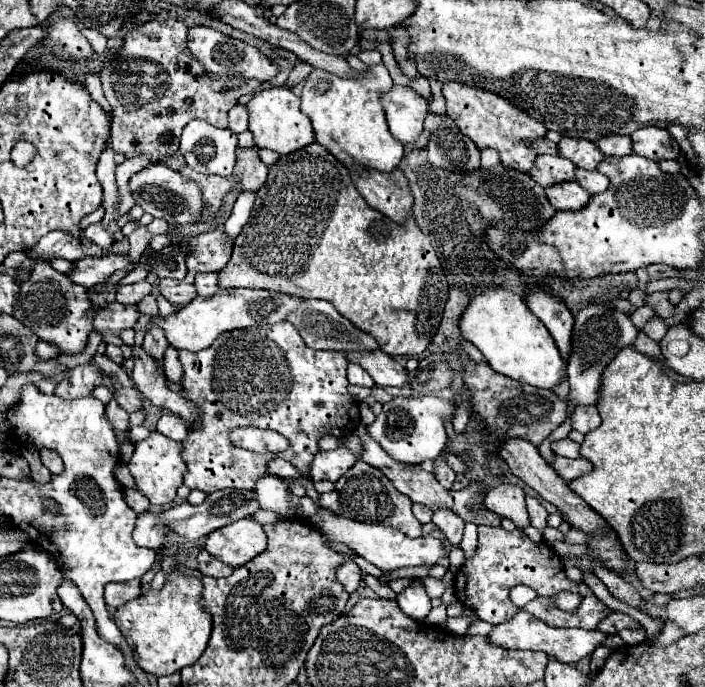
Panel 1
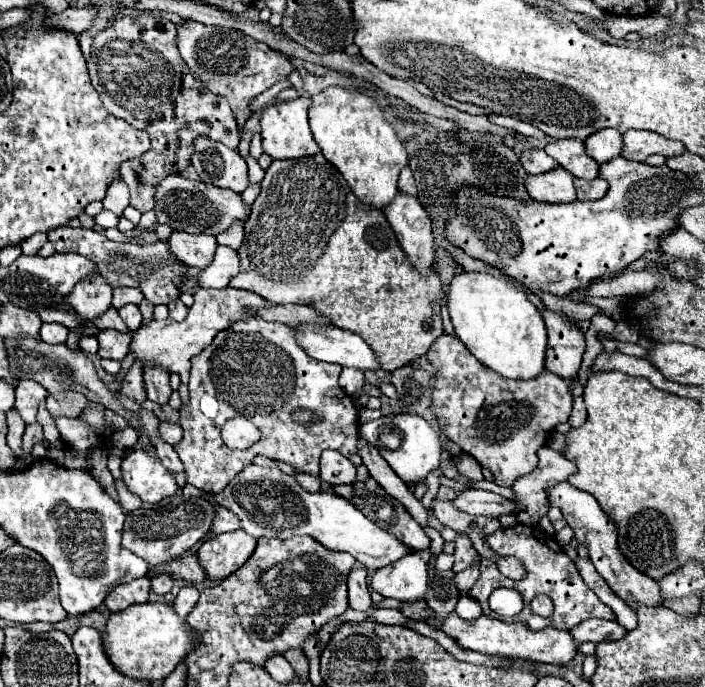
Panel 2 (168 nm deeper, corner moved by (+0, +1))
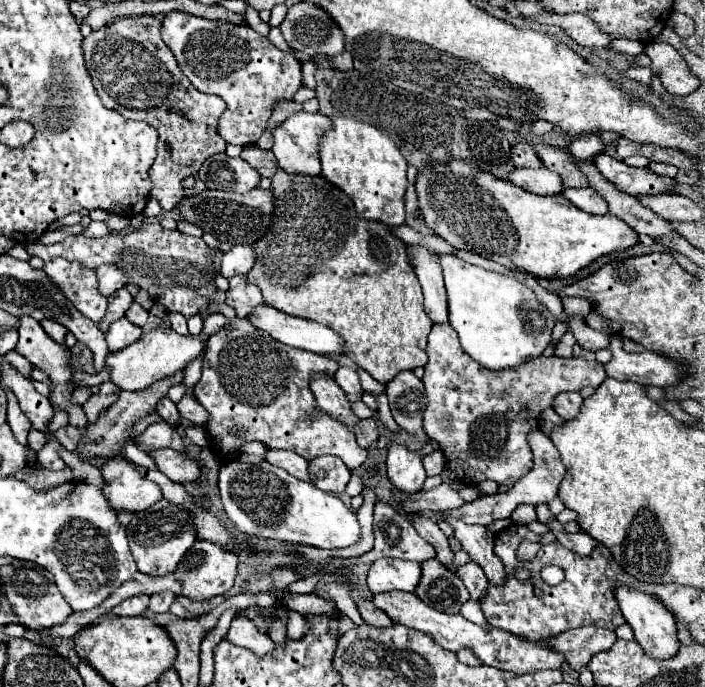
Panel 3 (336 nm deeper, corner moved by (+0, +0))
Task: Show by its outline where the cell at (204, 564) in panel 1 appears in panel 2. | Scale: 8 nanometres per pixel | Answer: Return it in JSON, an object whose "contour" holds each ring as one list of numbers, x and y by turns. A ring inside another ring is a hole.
{"contour":[[184,556,182,560,174,560,168,566,154,566,150,568,150,572,146,576,154,576,158,572,168,572,176,578,182,578,186,584,200,584,206,582,206,572,202,568,202,564,196,560,196,556]]}

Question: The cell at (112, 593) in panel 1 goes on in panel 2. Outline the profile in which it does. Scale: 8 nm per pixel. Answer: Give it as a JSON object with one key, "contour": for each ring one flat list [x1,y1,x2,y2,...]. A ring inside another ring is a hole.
{"contour":[[142,576,138,580,126,582,116,586,110,596,106,596,104,604,108,606,110,612,120,612,124,608,128,608,130,604,140,604,148,600,148,592,150,592,150,578]]}

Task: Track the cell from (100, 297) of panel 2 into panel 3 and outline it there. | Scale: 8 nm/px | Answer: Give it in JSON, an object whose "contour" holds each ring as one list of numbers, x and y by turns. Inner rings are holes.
{"contour":[[102,265,96,269,98,281,100,281,100,293,110,297,116,289,122,289,126,285,126,273,116,265]]}

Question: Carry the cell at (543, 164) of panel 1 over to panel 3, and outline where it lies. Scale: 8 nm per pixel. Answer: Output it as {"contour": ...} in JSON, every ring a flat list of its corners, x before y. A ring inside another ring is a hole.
{"contour":[[524,141,512,145,512,161,514,161,516,167,532,167,532,169,542,167,542,161,534,153,532,145,530,143,524,143]]}

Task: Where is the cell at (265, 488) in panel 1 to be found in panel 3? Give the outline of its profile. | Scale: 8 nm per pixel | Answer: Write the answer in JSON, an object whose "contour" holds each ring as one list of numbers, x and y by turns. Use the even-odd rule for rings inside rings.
{"contour":[[232,459,224,463,220,467,218,489,226,515,250,537,290,541,318,549,340,549,354,545,360,539,356,515,336,495,324,493,268,461,252,465]]}

